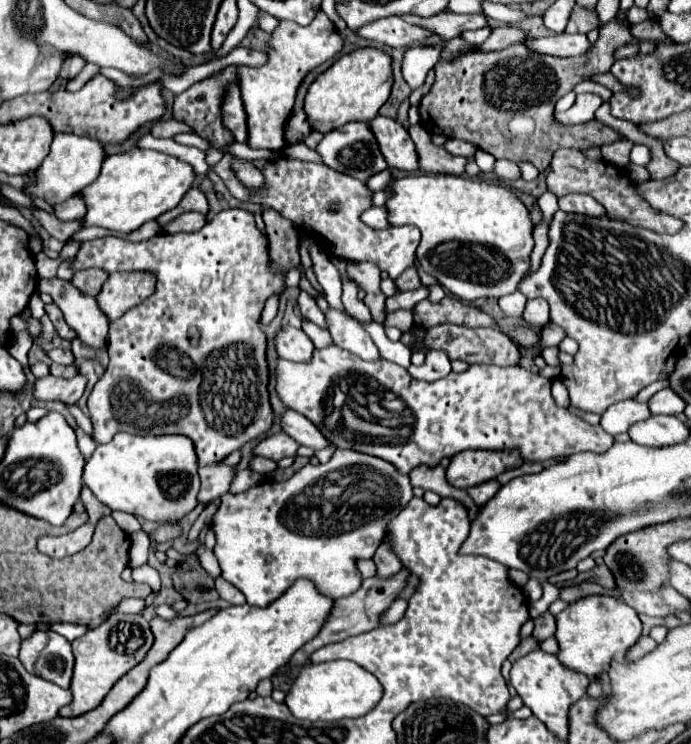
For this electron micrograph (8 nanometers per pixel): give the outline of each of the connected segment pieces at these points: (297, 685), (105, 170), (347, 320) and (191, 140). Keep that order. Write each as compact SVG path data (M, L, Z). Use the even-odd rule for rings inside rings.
M325 661L325 663L307 663L301 667L295 677L285 705L297 719L307 721L337 721L343 717L361 717L369 713L379 697L383 695L383 687L379 681L359 667L353 661Z
M131 149L109 155L103 161L101 175L87 189L83 189L87 203L87 215L83 217L83 223L87 227L99 225L121 233L131 233L143 223L177 207L183 195L191 189L195 175L197 173L193 165L151 149Z
M329 307L325 315L327 315L327 323L329 323L333 343L337 347L343 347L343 349L367 359L367 361L369 359L371 361L381 359L375 343L371 341L369 333L359 325L357 319L353 319L345 311L339 311L333 307Z
M181 133L181 135L175 135L173 141L181 143L181 145L193 145L193 147L199 147L201 151L207 151L207 141L201 139L199 135L195 135L195 133Z

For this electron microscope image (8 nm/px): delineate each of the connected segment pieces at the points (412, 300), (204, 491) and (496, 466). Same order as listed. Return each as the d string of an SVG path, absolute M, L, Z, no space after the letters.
M419 287L415 291L403 291L399 295L393 295L393 297L387 297L385 305L387 305L387 311L395 311L395 309L411 309L415 307L419 301L427 299L429 295L429 289L427 287Z
M227 465L199 467L199 477L201 477L201 491L199 491L197 499L201 505L207 505L217 495L227 493L229 483L233 479L233 467L227 467Z
M463 451L447 467L447 481L453 487L469 489L499 473L523 463L519 451Z

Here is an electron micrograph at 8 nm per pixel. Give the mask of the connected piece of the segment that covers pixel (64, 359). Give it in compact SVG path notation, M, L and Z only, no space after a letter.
M51 349L49 351L49 359L53 361L53 363L61 363L61 365L73 365L73 361L75 361L75 357L73 357L73 353L71 351L65 351L65 349Z

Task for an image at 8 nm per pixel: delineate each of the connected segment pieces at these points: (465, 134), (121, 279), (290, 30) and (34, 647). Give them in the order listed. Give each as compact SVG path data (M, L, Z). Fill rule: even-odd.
M613 19L601 27L597 43L581 57L559 59L531 51L523 45L511 45L479 57L473 49L451 61L441 59L435 65L435 83L419 105L421 125L433 135L471 141L495 159L511 159L515 163L531 161L539 171L545 171L553 159L553 153L561 147L589 149L625 139L619 131L603 123L599 125L595 119L583 125L557 125L553 109L557 99L569 93L579 81L589 75L607 73L617 47L631 41L635 41L635 37L629 27L623 27ZM475 73L481 73L477 75L481 77L477 81L485 83L485 87L481 85L475 89Z
M135 271L135 273L115 273L109 275L101 293L97 295L101 311L109 321L119 319L131 307L143 303L155 293L155 273Z
M319 11L319 15L315 15L315 19L307 27L301 27L291 21L281 21L271 33L271 39L267 41L267 51L265 51L267 63L265 65L237 67L241 99L247 111L249 147L269 149L269 151L279 151L287 147L285 123L293 111L301 81L307 77L309 71L333 59L341 51L341 47L343 47L343 39L337 33L335 25L323 11Z
M37 629L27 639L21 639L19 661L31 675L69 689L73 673L71 643L51 629Z

